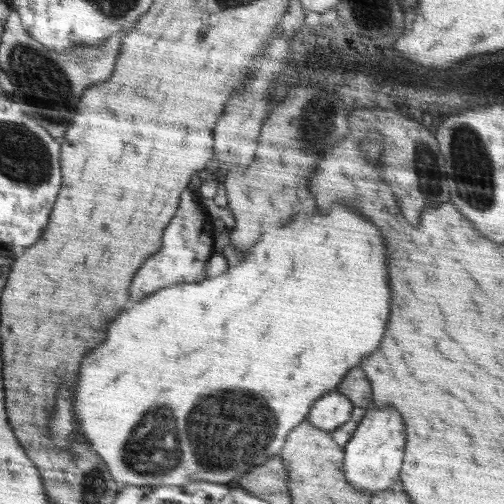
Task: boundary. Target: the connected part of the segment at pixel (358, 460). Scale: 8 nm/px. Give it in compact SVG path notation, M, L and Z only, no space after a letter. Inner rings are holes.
M384 406L384 408L372 408L365 411L365 415L358 423L352 438L343 446L344 460L343 471L346 480L356 487L371 493L385 491L396 482L400 464L402 464L402 454L404 454L404 444L406 442L406 428L402 416L398 416L396 408Z

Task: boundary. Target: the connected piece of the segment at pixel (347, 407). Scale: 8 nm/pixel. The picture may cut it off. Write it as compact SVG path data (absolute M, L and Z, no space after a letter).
M334 390L312 403L306 421L330 433L348 421L354 407L354 403L346 395Z

